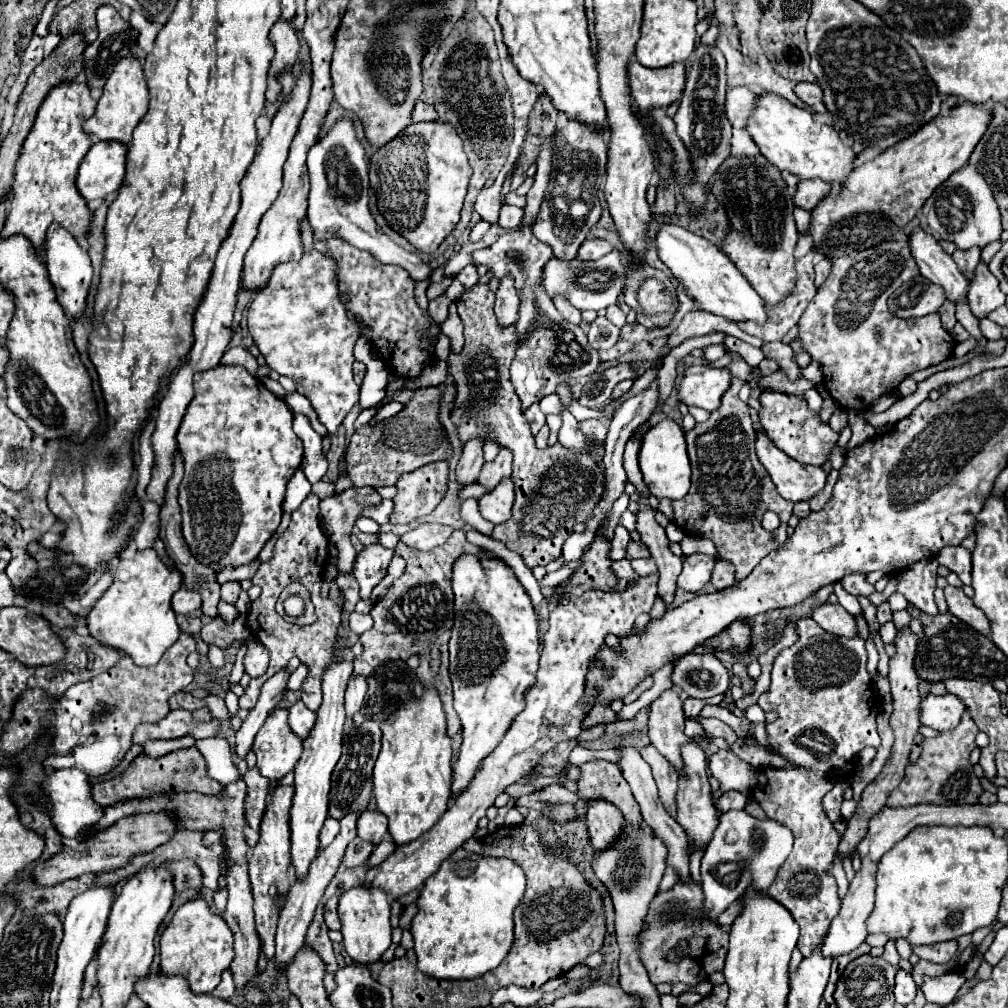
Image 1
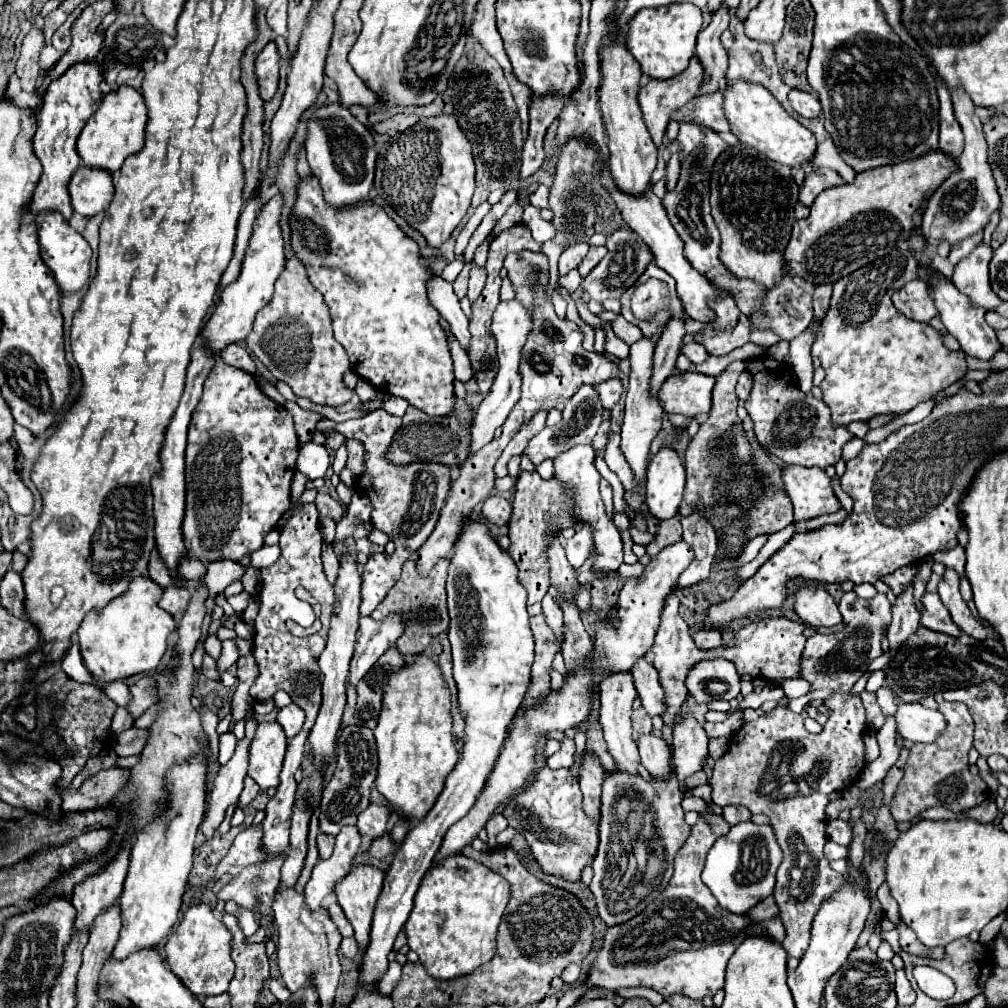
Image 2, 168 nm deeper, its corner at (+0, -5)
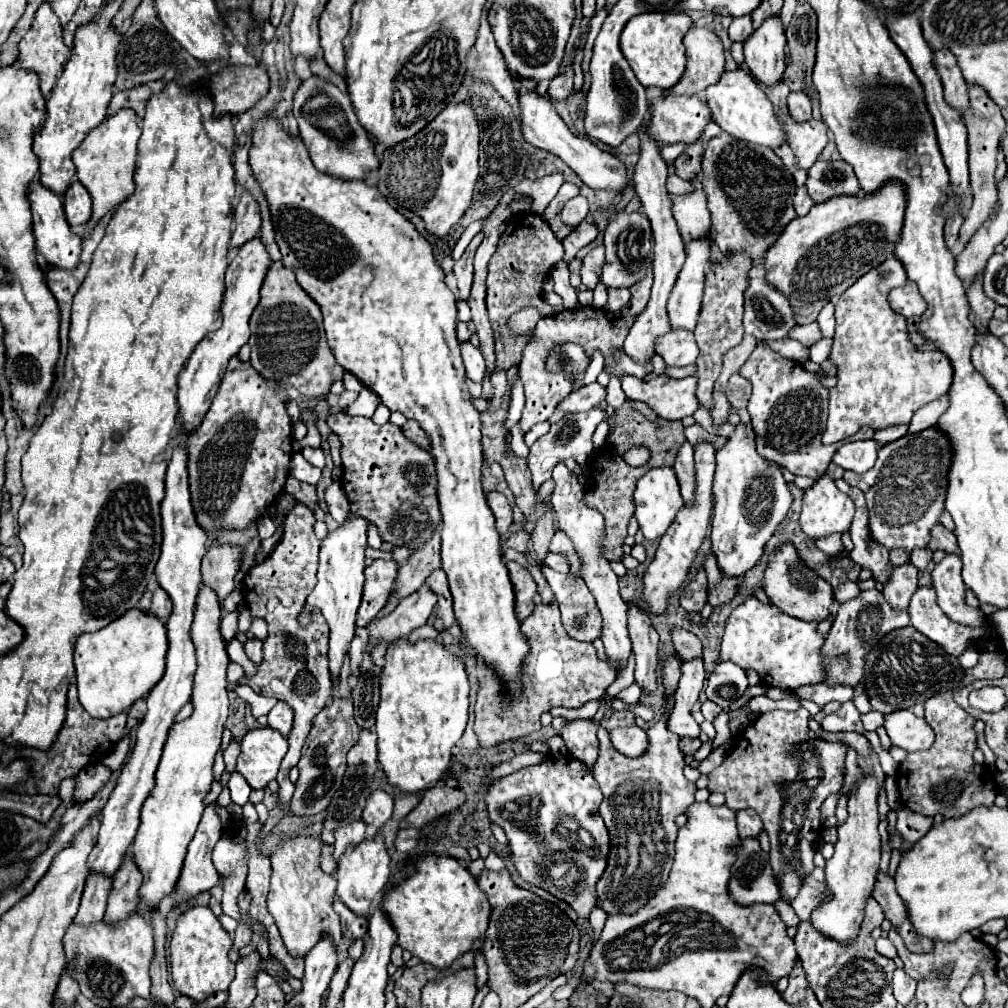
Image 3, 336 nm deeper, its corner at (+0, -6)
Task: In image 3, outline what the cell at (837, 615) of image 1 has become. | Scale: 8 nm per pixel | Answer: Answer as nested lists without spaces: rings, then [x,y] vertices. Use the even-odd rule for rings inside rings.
[[[782,544],[780,552],[772,556],[768,570],[764,574],[764,590],[772,604],[776,604],[788,616],[794,616],[804,622],[822,622],[830,618],[830,606],[836,602],[832,586],[816,576],[796,554],[792,544]]]

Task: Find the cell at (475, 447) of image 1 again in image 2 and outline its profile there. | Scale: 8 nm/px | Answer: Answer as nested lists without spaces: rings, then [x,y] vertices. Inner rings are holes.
[[[512,299],[512,301],[500,301],[498,303],[498,307],[494,311],[494,319],[492,319],[492,333],[494,333],[496,343],[498,343],[500,367],[498,367],[496,379],[494,379],[488,395],[480,403],[476,417],[474,417],[472,453],[476,453],[478,449],[482,449],[484,445],[488,445],[492,441],[494,431],[504,425],[508,413],[512,411],[512,407],[520,399],[520,351],[524,347],[524,341],[526,341],[530,329],[532,329],[532,315],[524,309],[524,305],[520,305],[520,301]]]

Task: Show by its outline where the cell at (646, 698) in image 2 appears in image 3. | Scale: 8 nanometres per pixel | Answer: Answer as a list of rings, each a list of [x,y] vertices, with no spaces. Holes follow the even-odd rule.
[[[630,602],[628,610],[628,630],[632,640],[632,652],[636,658],[634,678],[644,694],[652,694],[658,688],[656,664],[658,664],[658,632],[654,630],[650,618]]]

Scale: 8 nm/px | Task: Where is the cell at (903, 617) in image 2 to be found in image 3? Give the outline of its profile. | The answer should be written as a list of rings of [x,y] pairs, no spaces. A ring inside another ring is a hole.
[[[908,562],[908,564],[896,566],[896,570],[892,572],[892,578],[884,586],[884,598],[892,604],[892,608],[908,610],[910,598],[916,592],[916,588],[918,588],[918,570]]]

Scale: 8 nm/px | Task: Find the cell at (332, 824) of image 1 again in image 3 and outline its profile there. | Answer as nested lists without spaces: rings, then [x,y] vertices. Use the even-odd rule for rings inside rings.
[[[328,844],[322,846],[322,862],[320,862],[320,866],[328,874],[336,870],[336,864],[334,864],[334,858],[332,858],[332,846],[328,846]]]

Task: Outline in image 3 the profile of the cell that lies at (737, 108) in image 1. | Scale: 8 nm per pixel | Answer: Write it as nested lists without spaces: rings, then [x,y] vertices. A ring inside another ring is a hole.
[[[658,96],[650,100],[650,136],[658,144],[684,142],[692,144],[702,134],[708,122],[712,122],[712,112],[704,100],[698,96]]]

